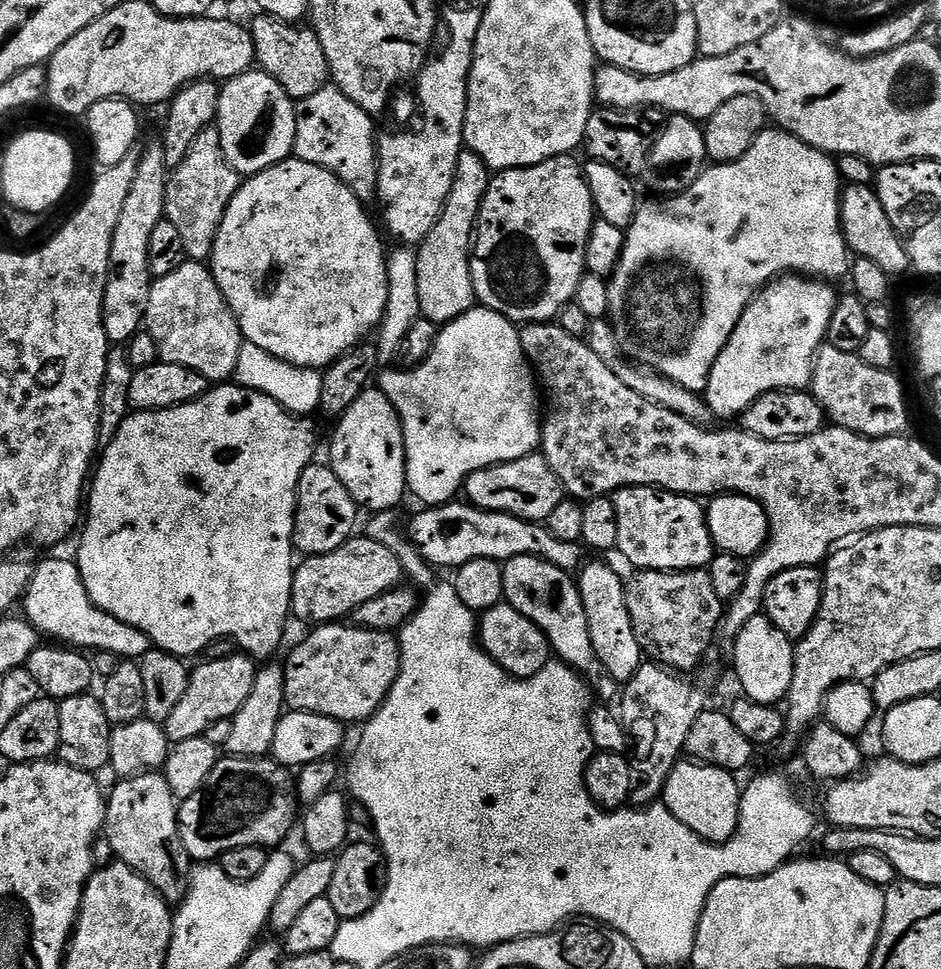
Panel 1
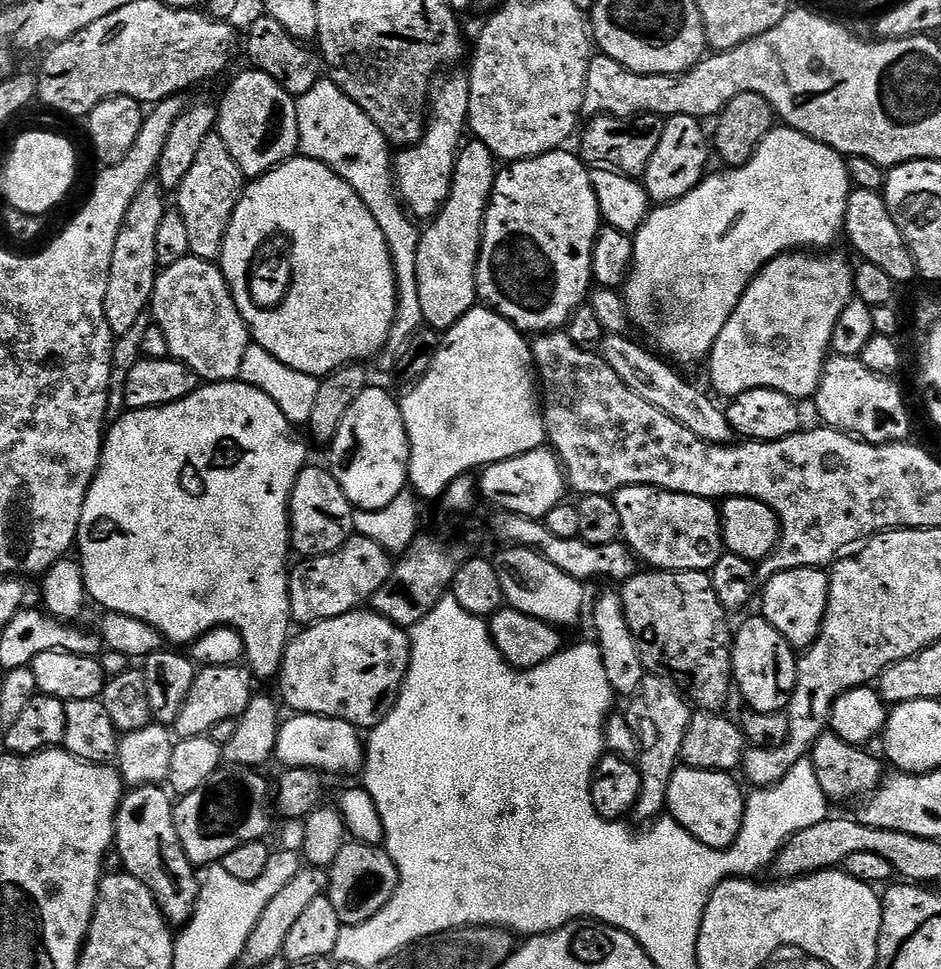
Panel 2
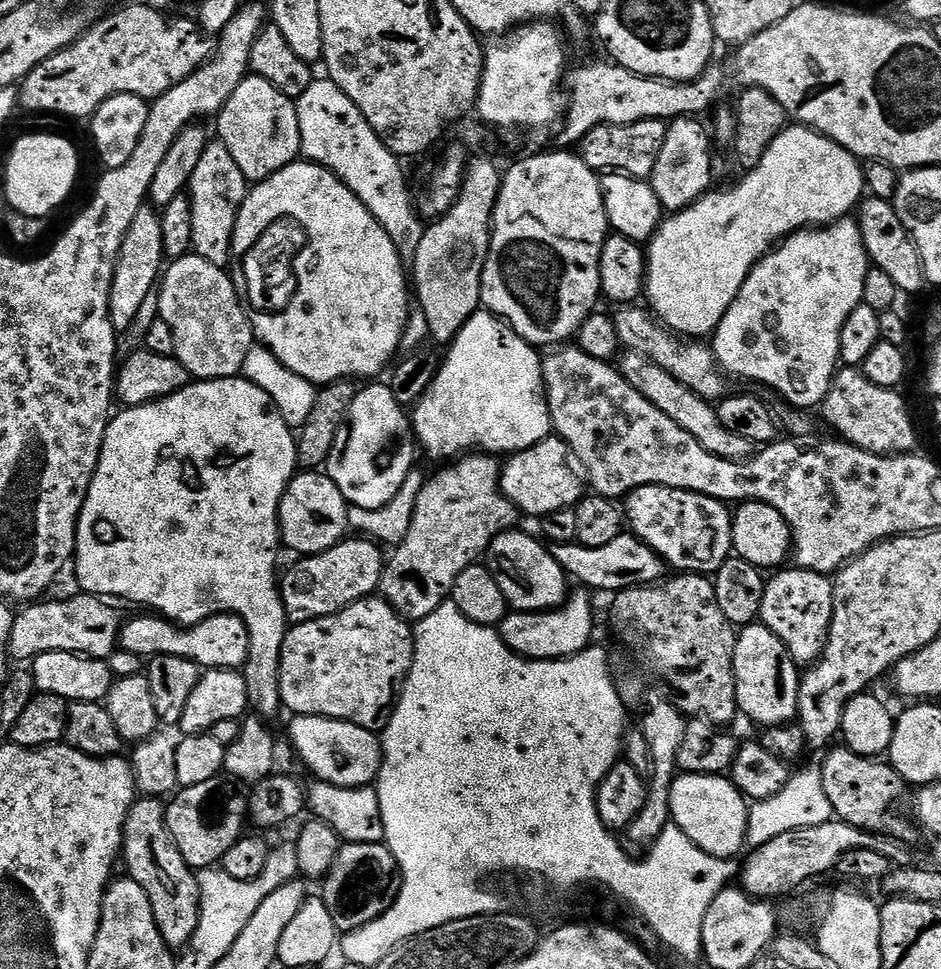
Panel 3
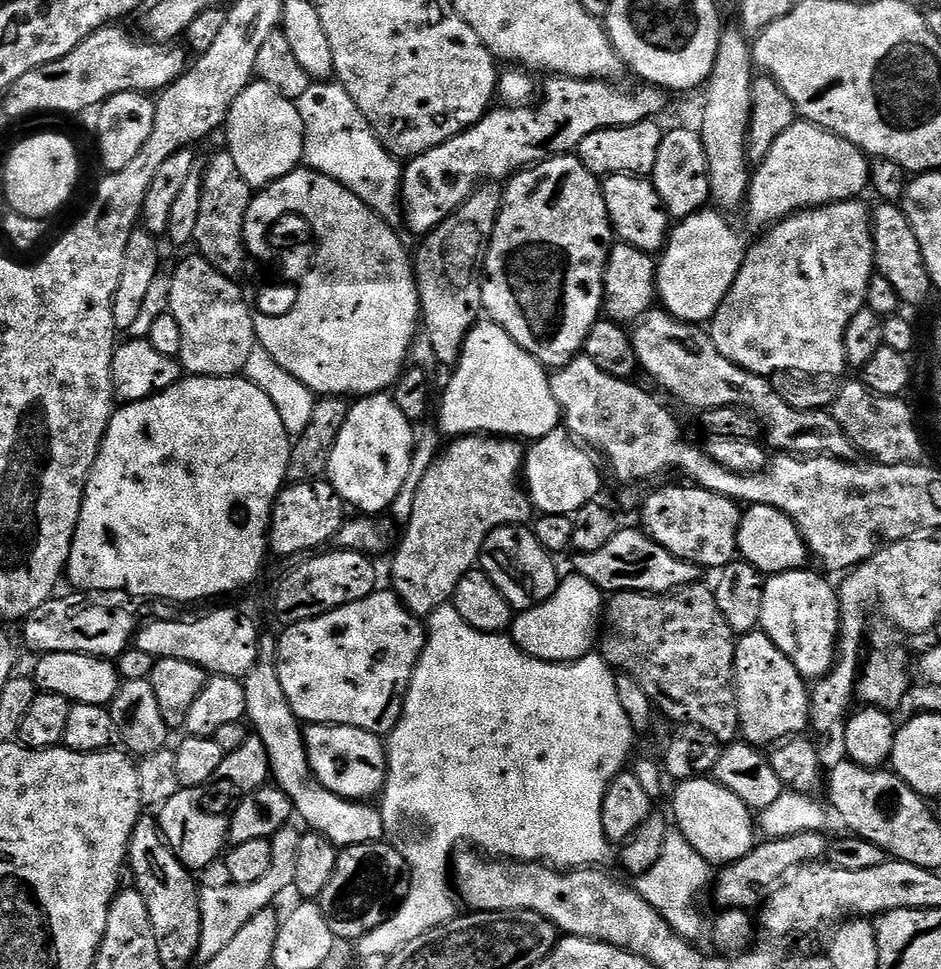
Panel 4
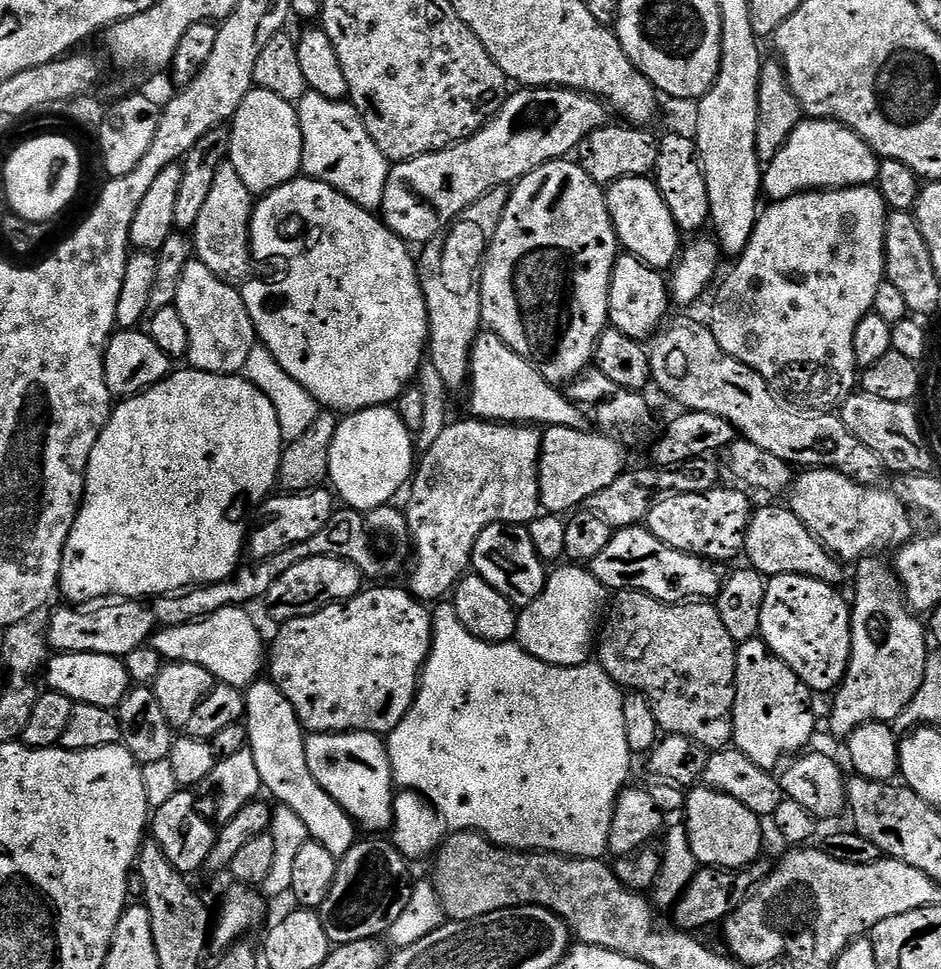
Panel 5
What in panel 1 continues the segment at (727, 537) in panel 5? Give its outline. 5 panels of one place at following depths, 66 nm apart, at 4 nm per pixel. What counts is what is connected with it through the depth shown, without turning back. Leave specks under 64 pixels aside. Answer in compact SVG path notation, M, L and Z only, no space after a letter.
M620 488L618 491L611 493L611 497L614 502L614 510L618 513L618 542L615 551L617 553L621 552L633 564L633 569L645 572L688 572L692 568L707 569L708 565L712 563L712 557L717 555L718 549L710 538L705 505L697 497L683 496L677 492L667 492L664 488Z

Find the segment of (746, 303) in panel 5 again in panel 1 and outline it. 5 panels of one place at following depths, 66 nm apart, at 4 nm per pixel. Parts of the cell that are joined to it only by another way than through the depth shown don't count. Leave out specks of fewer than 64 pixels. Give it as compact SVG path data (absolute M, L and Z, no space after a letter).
M785 274L776 277L767 288L761 288L757 292L710 370L708 386L702 395L707 400L713 417L736 418L762 394L777 390L804 390L811 385L812 365L821 344L827 341L830 317L836 309L838 292L832 288L835 287L831 283L819 278Z

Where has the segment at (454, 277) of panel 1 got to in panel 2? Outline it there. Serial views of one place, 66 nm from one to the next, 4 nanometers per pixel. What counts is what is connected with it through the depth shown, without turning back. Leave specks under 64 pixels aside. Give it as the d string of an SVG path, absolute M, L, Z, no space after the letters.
M469 139L456 153L448 201L429 223L433 224L421 231L418 242L418 288L422 298L422 314L426 318L427 327L433 330L453 328L471 308L477 307L476 263L480 257L480 235L484 232L484 215L492 197L497 171L498 161L490 148L481 140Z

